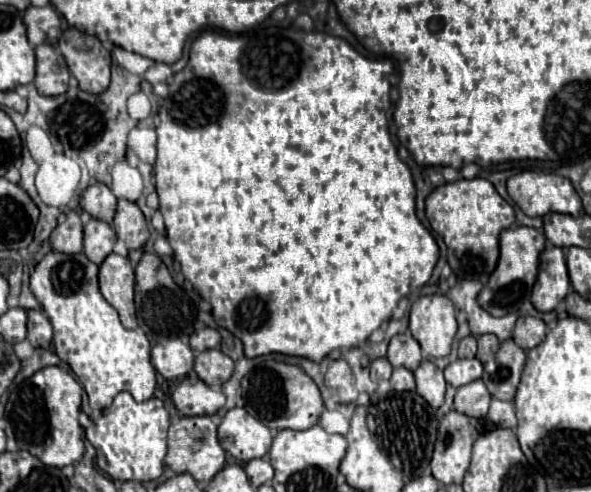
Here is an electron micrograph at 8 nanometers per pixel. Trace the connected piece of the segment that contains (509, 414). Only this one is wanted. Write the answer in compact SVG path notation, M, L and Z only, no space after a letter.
M493 399L487 419L493 421L497 427L509 427L515 429L517 427L517 419L515 419L515 405L513 401L501 401L501 399Z

